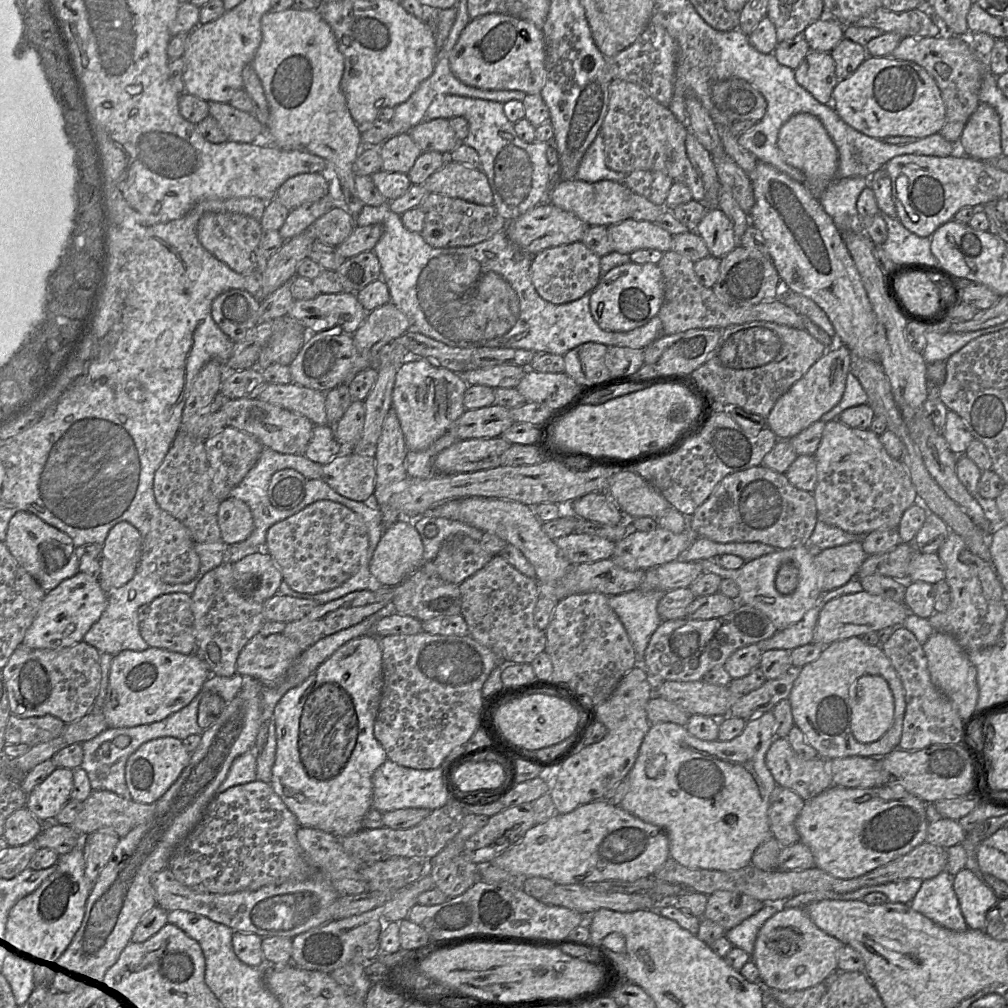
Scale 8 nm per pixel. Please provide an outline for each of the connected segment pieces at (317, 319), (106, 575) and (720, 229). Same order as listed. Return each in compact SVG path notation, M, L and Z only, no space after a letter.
M355 293L318 294L313 299L294 300L288 316L297 320L312 334L323 331L342 332L352 335L364 322L369 312L359 303Z
M120 522L110 530L100 556L99 582L107 596L134 577L142 551L143 537L131 523Z
M717 207L707 209L695 231L714 258L721 259L737 246L732 222Z

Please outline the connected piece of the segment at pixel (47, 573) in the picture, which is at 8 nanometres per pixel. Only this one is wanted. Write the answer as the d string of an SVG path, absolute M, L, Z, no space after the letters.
M19 511L12 517L5 543L18 564L34 577L45 591L55 589L61 582L80 571L78 547L73 539L31 512Z

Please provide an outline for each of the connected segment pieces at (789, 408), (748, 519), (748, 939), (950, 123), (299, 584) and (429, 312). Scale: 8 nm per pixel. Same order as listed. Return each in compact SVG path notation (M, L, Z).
M844 344L837 349L828 349L790 389L783 394L766 419L766 427L779 440L790 440L836 406L845 391L850 372L851 352Z
M762 465L725 476L689 518L689 527L697 537L708 538L718 543L759 542L778 549L807 545L816 523L817 506L813 494L793 486L785 473Z
M764 903L764 906L758 912L734 928L727 930L724 936L734 947L743 949L749 955L752 955L760 928L778 910L778 903Z
M943 32L936 37L904 37L891 56L920 65L935 80L946 109L945 123L939 133L946 140L958 144L968 119L980 104L979 91L983 78L991 73L988 56L979 55L972 48L970 37Z
M318 500L300 512L268 529L266 551L295 591L320 593L334 589L351 576L366 556L368 529L361 517L346 506L330 500Z
M384 203L380 206L365 205L361 212L355 217L356 226L368 226L372 224L381 224L384 227L383 235L375 245L373 252L378 257L381 266L381 278L386 283L391 301L399 310L401 310L410 320L412 329L416 330L427 337L442 342L450 347L454 348L514 348L531 350L536 353L549 353L563 356L569 350L576 346L587 343L595 342L608 346L628 347L632 349L645 349L651 342L657 339L662 334L662 323L658 316L654 316L645 325L635 328L627 332L610 332L605 331L599 327L599 325L593 319L590 313L589 299L592 291L587 292L581 298L572 302L564 304L553 304L541 298L537 293L531 281L531 263L533 256L529 252L525 251L517 244L513 243L506 235L505 229L497 232L490 239L480 242L472 246L464 247L450 247L450 248L434 248L427 244L420 233L409 231L402 223L401 215L394 213L389 206L389 203Z

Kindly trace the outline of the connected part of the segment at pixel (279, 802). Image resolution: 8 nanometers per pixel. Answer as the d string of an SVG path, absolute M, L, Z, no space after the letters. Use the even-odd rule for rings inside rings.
M255 780L236 785L218 793L207 806L204 816L190 834L178 845L170 859L170 868L177 877L192 889L213 893L234 893L257 890L267 885L286 881L304 881L317 872L310 864L298 843L300 824L271 784Z

